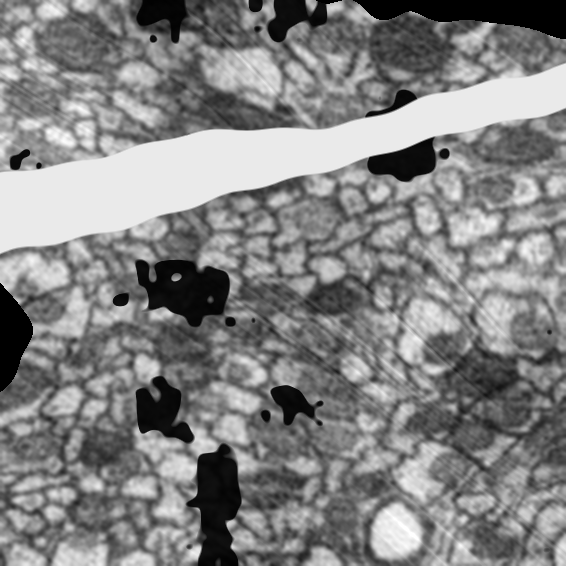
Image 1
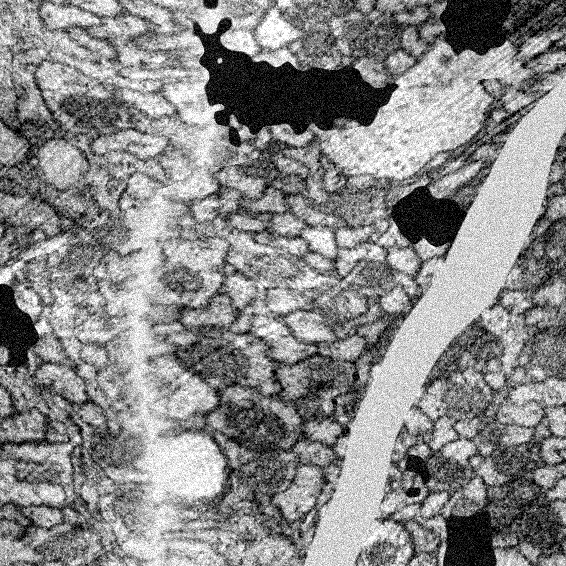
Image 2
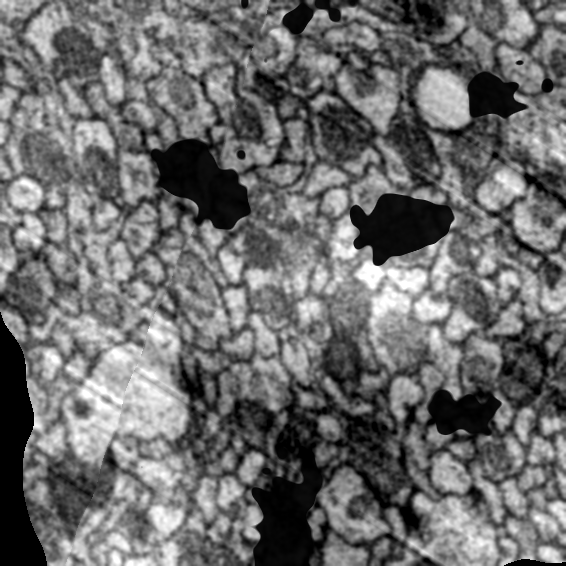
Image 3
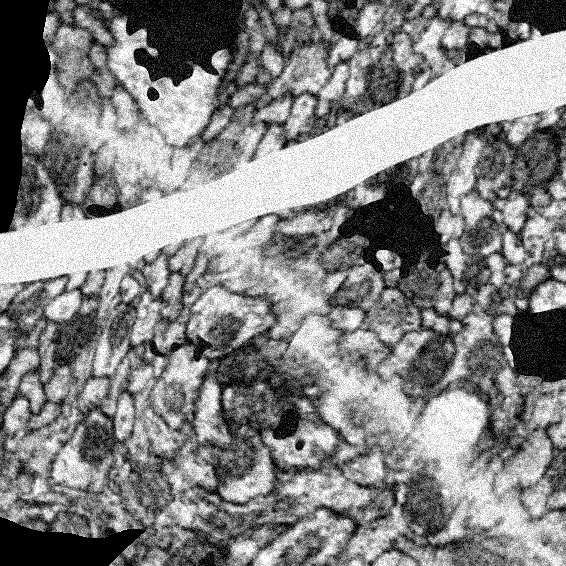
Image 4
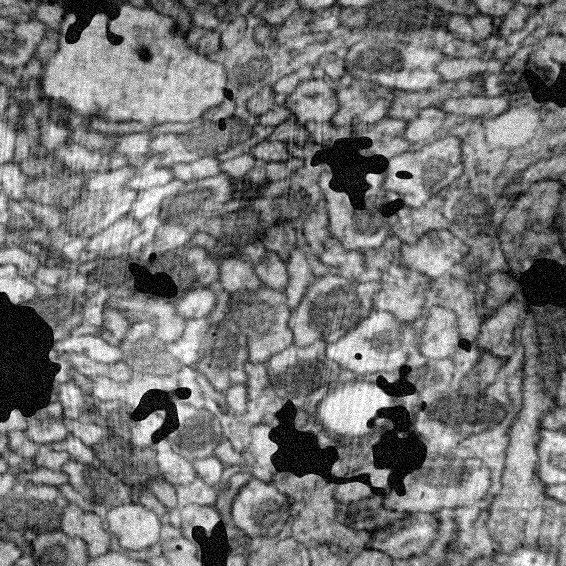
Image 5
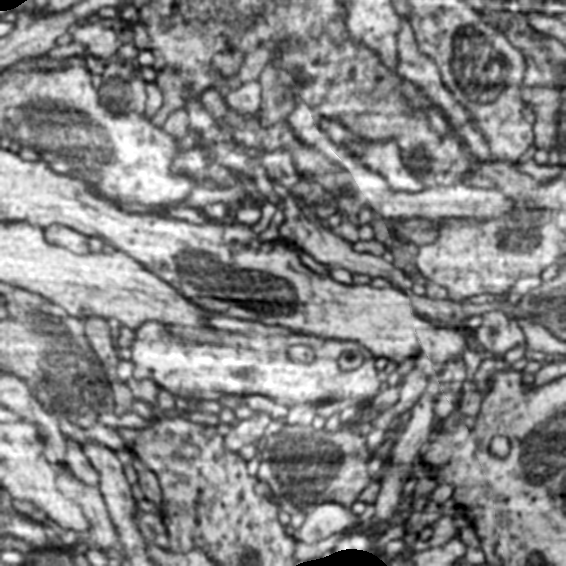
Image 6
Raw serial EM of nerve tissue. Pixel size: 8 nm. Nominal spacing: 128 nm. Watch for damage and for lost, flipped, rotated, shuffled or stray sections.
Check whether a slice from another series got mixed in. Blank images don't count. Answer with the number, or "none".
6

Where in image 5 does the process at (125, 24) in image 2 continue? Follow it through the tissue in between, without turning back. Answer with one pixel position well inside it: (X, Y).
(494, 5)

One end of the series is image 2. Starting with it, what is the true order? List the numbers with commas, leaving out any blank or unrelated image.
2, 5, 3, 4, 1

